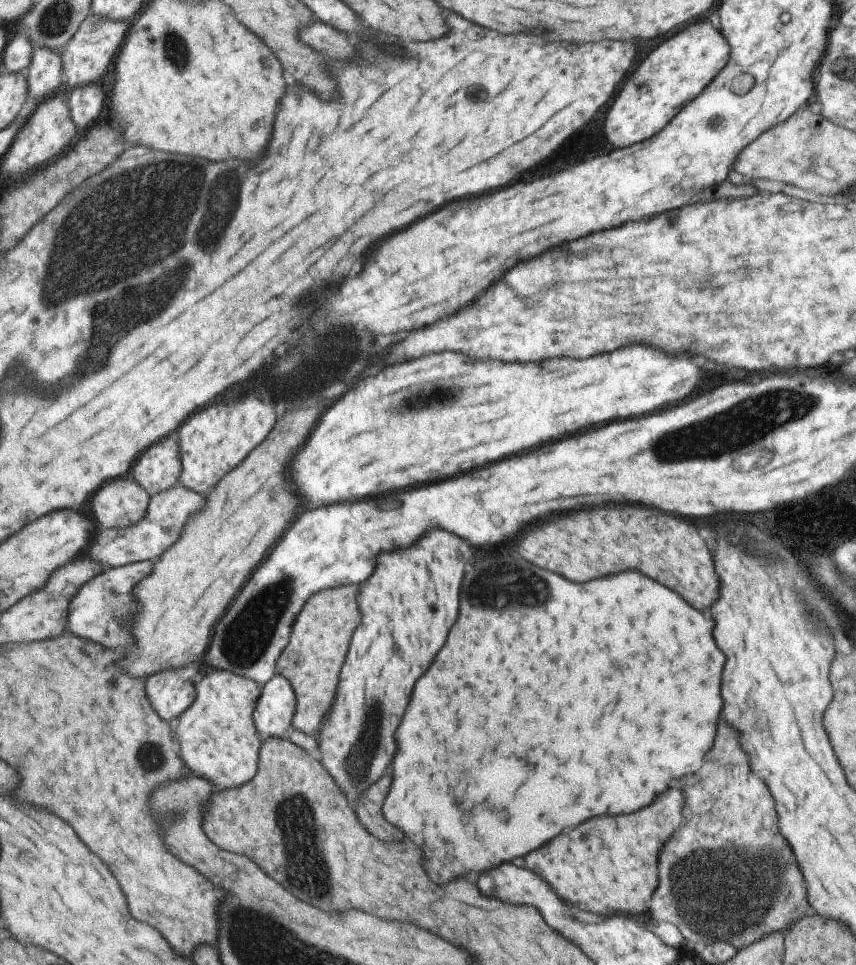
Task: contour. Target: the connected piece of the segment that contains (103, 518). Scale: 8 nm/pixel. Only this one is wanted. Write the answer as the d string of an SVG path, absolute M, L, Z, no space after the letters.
M123 478L101 488L93 498L97 528L129 528L141 522L151 504L151 494L135 480Z

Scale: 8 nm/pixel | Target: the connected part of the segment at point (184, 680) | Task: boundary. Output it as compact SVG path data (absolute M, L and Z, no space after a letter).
M181 668L151 676L151 680L147 682L147 696L151 700L151 706L167 724L175 724L193 706L193 674L193 668Z

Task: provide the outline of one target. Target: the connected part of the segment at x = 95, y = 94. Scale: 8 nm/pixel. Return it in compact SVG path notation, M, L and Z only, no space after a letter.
M99 86L77 88L77 90L69 92L67 104L71 108L77 128L85 130L103 118L101 114L103 114L103 106L105 106L105 92Z

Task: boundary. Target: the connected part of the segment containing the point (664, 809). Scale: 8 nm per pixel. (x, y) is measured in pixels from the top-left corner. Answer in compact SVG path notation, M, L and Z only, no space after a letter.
M665 790L649 806L633 814L599 816L587 820L587 824L579 824L579 828L571 832L563 832L563 836L557 836L551 844L531 852L531 856L525 858L527 868L551 880L559 896L581 910L599 916L645 912L659 884L659 848L679 826L679 812L679 790Z

